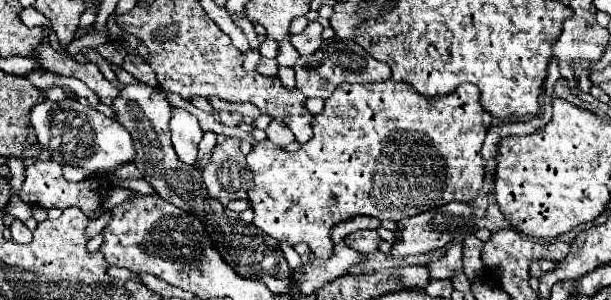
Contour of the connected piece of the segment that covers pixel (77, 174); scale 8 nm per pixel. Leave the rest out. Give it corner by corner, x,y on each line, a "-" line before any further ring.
65,165
63,166
63,175
70,182
79,182
83,179
92,177
92,173
81,167

